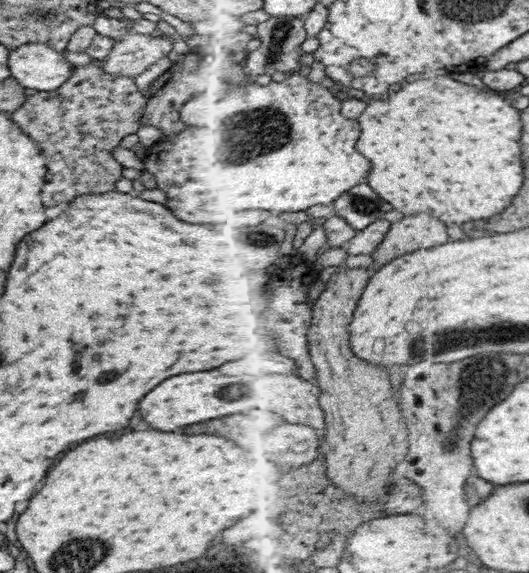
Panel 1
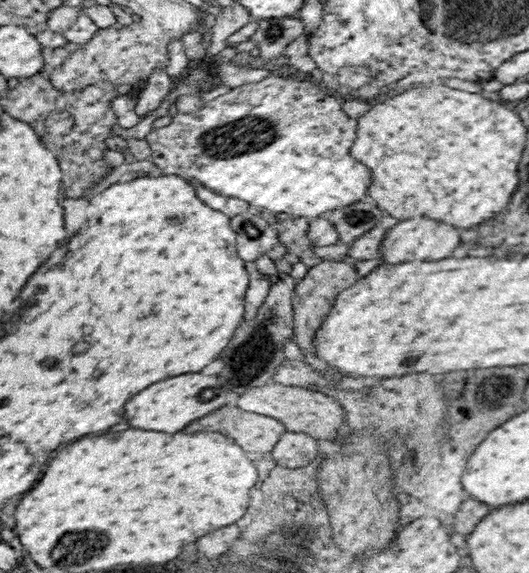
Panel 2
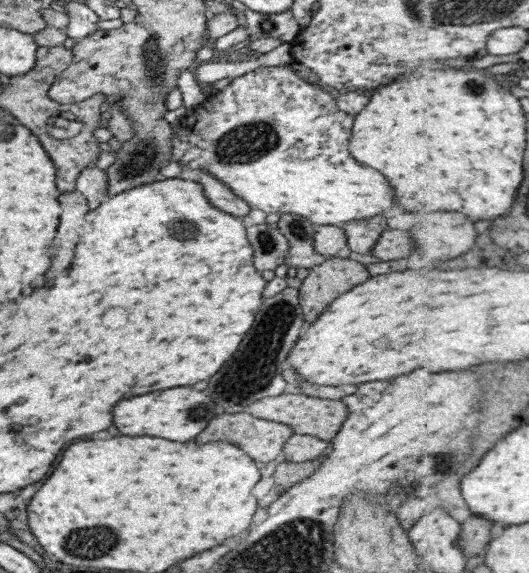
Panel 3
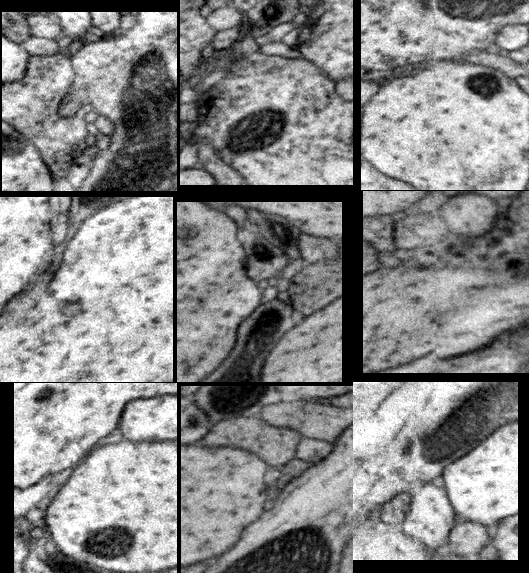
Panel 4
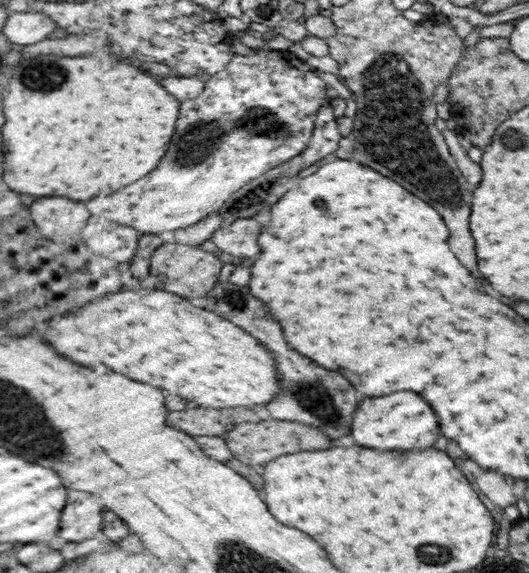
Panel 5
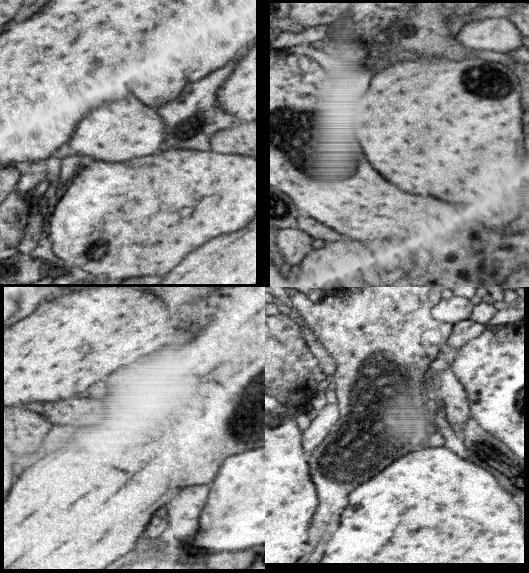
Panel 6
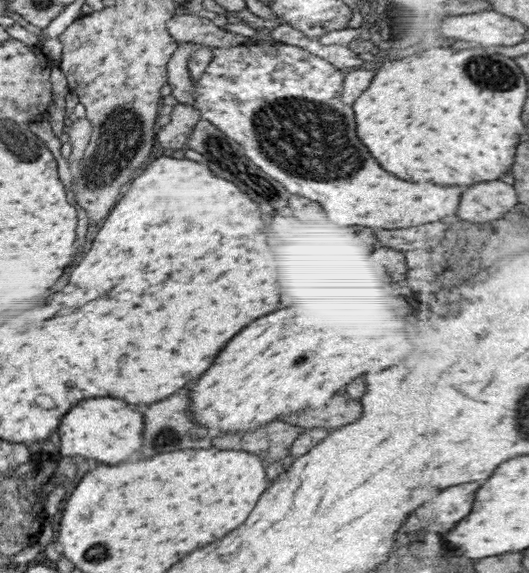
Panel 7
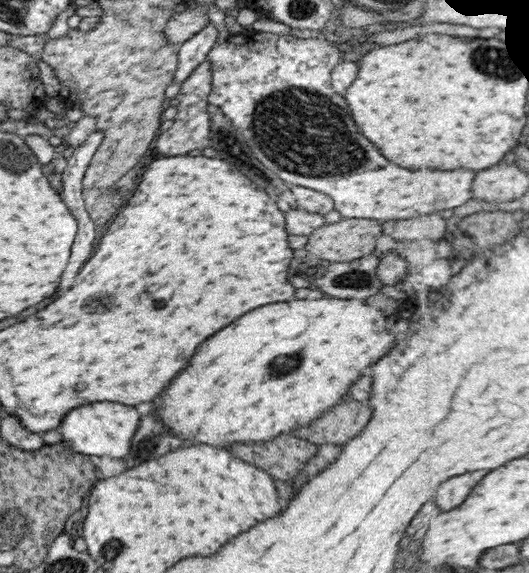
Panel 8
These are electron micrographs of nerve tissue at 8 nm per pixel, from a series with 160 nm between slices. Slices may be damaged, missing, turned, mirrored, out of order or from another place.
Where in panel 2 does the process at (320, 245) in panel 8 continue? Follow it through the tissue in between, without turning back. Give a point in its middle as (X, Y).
(313, 295)

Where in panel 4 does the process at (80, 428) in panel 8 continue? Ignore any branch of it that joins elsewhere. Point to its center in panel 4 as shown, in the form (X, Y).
(169, 418)

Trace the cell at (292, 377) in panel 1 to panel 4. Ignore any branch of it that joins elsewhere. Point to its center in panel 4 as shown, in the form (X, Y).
(313, 421)

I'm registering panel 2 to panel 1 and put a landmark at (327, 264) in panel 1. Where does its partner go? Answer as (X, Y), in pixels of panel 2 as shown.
(310, 267)

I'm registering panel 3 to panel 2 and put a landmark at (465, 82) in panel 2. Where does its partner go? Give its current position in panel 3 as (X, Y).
(456, 68)

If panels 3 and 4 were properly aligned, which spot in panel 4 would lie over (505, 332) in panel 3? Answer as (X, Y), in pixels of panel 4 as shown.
(514, 322)

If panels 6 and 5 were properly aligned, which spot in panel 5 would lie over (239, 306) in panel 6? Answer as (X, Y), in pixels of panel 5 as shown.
(35, 321)

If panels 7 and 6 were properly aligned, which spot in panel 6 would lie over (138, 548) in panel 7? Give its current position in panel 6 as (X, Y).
(134, 248)

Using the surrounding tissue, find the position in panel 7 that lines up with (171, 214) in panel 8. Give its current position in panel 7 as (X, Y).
(167, 213)

